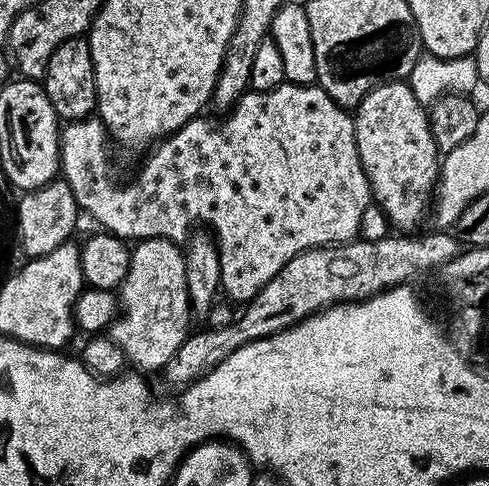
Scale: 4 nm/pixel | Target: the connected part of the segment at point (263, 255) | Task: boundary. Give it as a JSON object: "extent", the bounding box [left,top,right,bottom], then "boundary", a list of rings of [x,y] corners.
{"extent":[60,82,373,302],"boundary":[[[285,82],[269,92],[249,90],[225,116],[228,117],[217,128],[210,121],[204,120],[205,118],[197,118],[184,124],[171,136],[165,136],[151,149],[152,156],[145,158],[144,165],[136,172],[136,177],[129,184],[124,185],[116,184],[115,178],[112,177],[112,156],[108,153],[110,137],[103,122],[99,118],[89,118],[65,123],[60,129],[60,172],[62,179],[70,186],[70,190],[74,190],[77,209],[81,213],[89,212],[100,223],[99,227],[103,231],[110,232],[125,242],[149,240],[155,236],[163,240],[184,242],[187,241],[194,226],[203,226],[210,230],[216,238],[216,245],[220,251],[220,286],[223,295],[232,302],[235,302],[234,300],[247,302],[256,297],[258,290],[262,290],[262,286],[266,286],[266,282],[270,282],[270,278],[274,278],[274,274],[278,274],[278,270],[282,270],[282,266],[286,266],[290,258],[311,248],[326,248],[330,244],[347,244],[348,241],[357,239],[360,235],[362,213],[365,212],[368,204],[373,203],[373,199],[368,179],[362,170],[362,162],[358,158],[356,122],[353,113],[349,109],[340,108],[338,102],[334,102],[334,98],[330,98],[330,94],[326,94],[326,90],[322,90],[316,84]]]}

